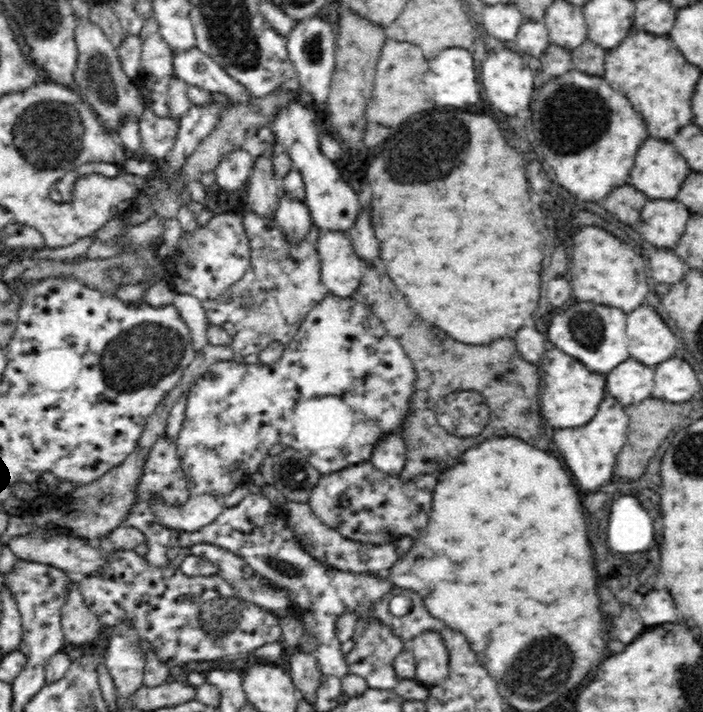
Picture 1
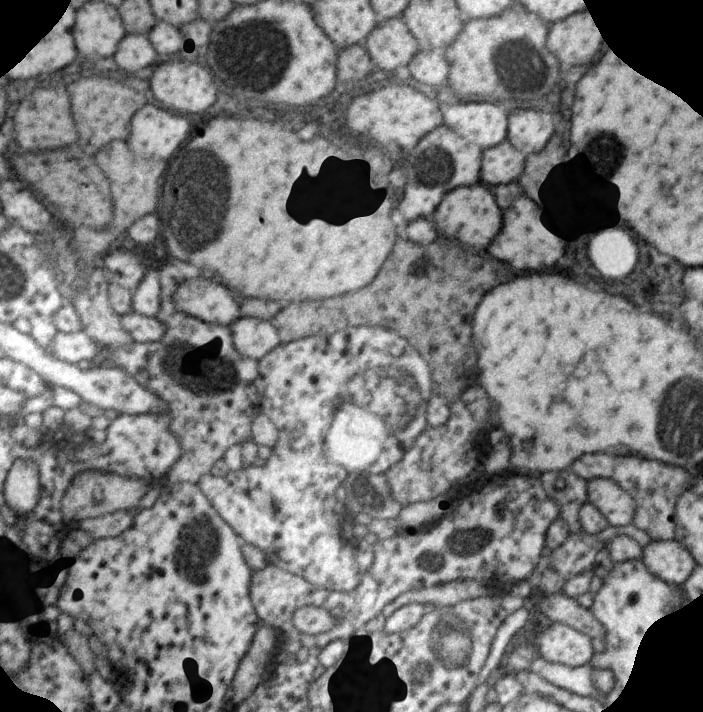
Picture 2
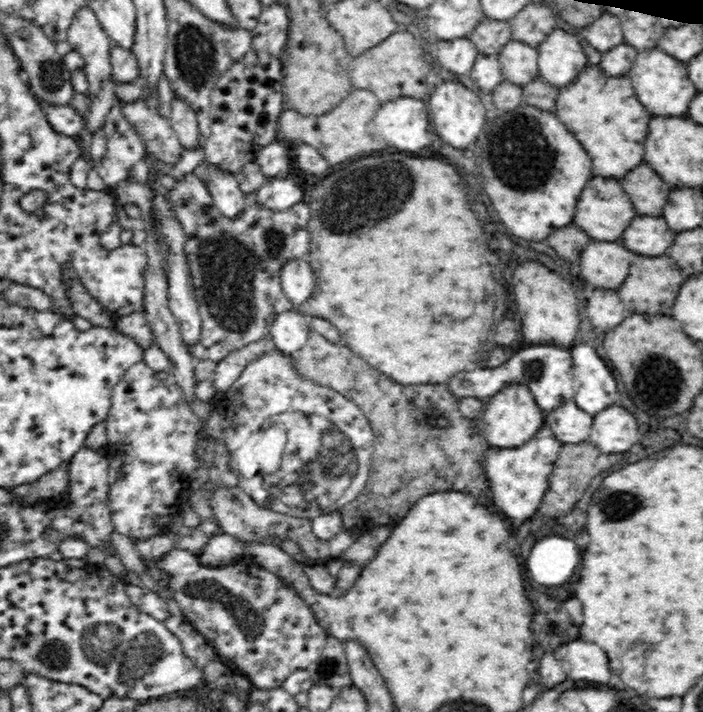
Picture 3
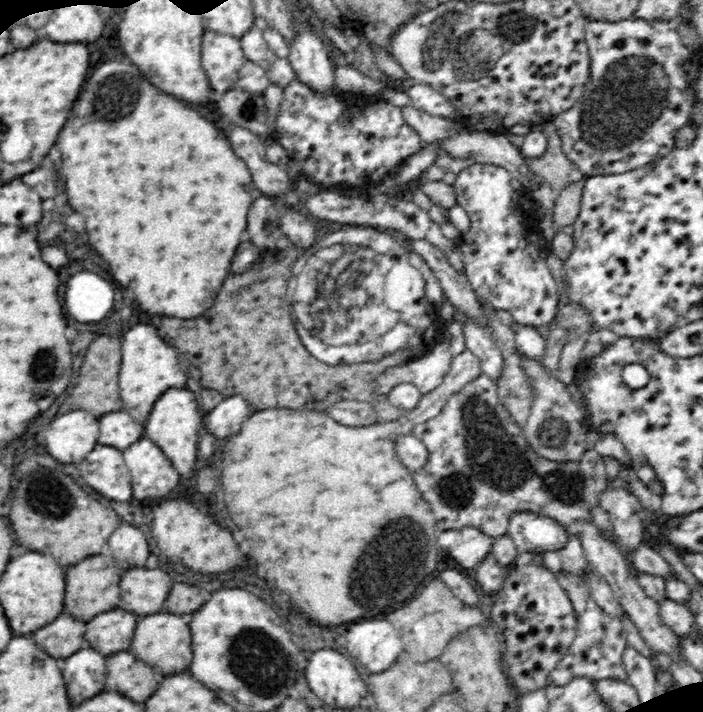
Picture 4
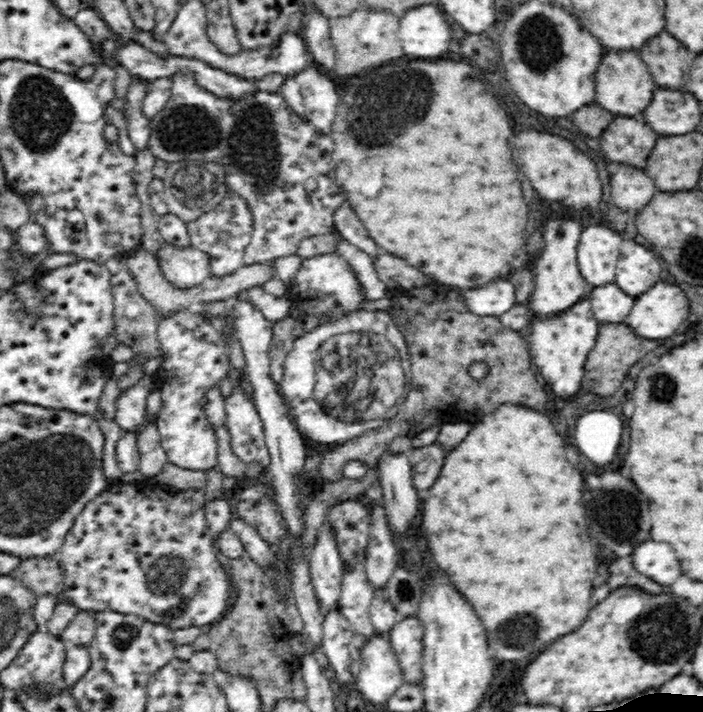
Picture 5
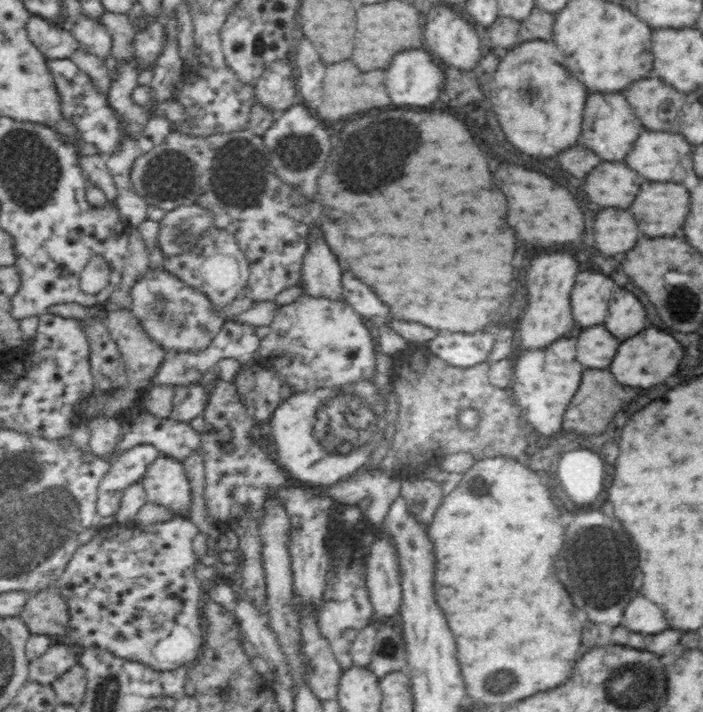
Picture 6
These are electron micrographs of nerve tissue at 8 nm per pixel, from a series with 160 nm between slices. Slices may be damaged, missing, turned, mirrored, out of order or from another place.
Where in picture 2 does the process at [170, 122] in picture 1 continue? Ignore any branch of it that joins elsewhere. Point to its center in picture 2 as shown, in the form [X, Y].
[5, 400]

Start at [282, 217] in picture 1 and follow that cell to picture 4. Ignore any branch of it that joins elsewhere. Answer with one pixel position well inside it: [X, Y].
[531, 533]

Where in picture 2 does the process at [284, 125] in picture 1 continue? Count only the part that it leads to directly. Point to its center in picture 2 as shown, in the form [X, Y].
[199, 296]

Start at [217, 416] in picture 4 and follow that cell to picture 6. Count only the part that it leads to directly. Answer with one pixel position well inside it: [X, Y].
[465, 351]

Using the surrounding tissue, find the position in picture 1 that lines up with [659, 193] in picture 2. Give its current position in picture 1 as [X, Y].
[702, 523]

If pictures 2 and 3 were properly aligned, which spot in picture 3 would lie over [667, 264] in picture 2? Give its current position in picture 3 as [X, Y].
[576, 619]

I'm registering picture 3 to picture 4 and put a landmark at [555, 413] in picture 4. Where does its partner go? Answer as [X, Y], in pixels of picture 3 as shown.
[155, 281]

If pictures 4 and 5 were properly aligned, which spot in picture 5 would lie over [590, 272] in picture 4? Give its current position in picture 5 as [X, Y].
[113, 326]

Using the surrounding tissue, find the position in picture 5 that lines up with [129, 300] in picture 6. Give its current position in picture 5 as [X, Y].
[143, 257]

